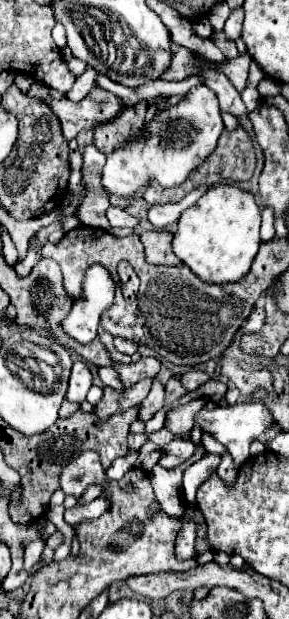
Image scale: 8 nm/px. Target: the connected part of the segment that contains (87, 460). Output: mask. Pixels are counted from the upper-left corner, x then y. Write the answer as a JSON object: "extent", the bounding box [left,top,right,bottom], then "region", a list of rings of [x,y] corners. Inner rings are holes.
{"extent":[60,452,106,500],"region":[[[84,452],[76,460],[72,460],[60,476],[60,486],[66,496],[74,496],[80,500],[84,490],[90,484],[102,484],[106,482],[106,474],[102,470],[100,458],[96,452]]]}

